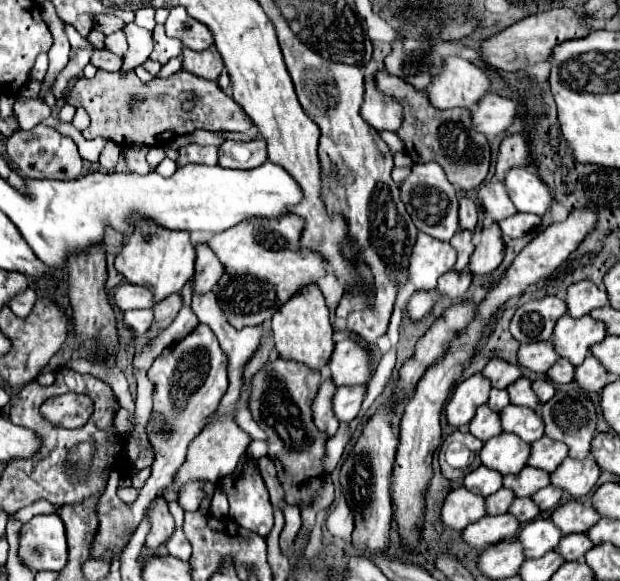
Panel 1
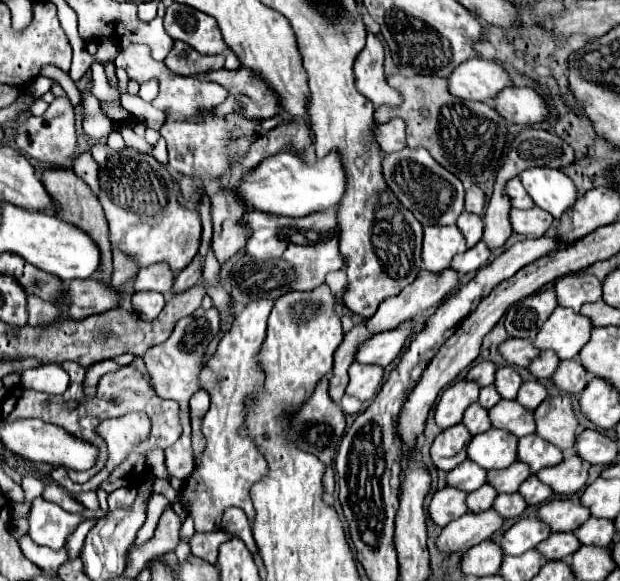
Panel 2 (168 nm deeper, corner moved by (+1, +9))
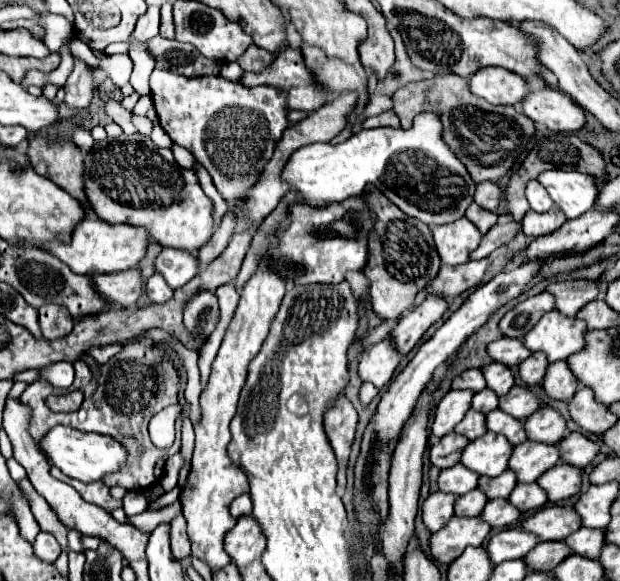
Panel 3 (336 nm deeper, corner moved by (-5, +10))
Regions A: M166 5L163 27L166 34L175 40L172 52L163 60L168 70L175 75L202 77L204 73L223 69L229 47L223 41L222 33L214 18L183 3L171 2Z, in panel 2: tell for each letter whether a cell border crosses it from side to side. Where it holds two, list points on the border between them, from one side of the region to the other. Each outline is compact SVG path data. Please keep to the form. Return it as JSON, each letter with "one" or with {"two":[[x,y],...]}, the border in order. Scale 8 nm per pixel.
{"A":{"two":[[175,40],[181,40],[203,54],[225,53]]}}

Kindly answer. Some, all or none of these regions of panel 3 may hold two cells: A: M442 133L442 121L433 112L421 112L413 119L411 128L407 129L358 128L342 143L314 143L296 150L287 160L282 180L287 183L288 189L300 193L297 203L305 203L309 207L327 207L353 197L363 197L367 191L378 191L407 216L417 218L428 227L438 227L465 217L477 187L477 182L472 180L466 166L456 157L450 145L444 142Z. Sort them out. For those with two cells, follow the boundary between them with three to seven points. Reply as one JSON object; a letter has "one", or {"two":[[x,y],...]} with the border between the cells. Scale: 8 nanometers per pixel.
{"A":"one"}

